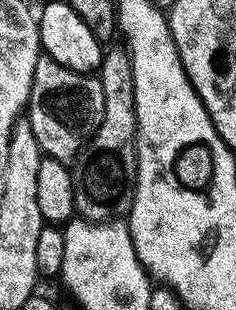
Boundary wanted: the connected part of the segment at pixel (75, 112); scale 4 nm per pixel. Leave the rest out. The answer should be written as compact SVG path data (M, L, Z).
M43 57L35 69L33 92L27 108L28 130L35 133L42 152L50 159L68 164L93 141L104 119L104 93L100 78L75 72L58 61Z

